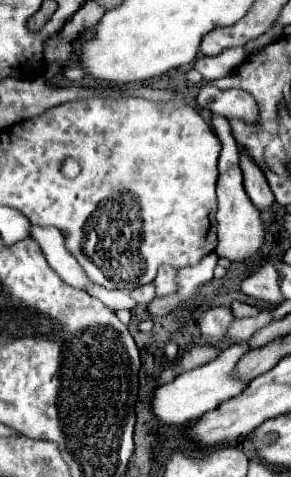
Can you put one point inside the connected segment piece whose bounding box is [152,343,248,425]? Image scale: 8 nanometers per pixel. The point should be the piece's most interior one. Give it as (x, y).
(190, 395)

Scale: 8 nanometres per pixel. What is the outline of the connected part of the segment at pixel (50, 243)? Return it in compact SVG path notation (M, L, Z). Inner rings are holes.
M32 227L32 237L40 243L50 267L62 277L62 281L66 281L68 285L82 289L88 289L90 279L86 277L84 269L78 265L76 257L66 249L64 237L58 229L50 229L50 227Z

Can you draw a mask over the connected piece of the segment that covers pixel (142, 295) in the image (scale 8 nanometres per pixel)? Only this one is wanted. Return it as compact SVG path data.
M152 283L142 285L142 287L134 289L130 295L132 295L132 299L134 299L138 305L148 305L148 303L154 299L154 285L152 285Z

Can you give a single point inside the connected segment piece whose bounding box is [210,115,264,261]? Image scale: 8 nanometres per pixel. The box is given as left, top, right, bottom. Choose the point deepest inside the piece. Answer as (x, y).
(240, 232)

